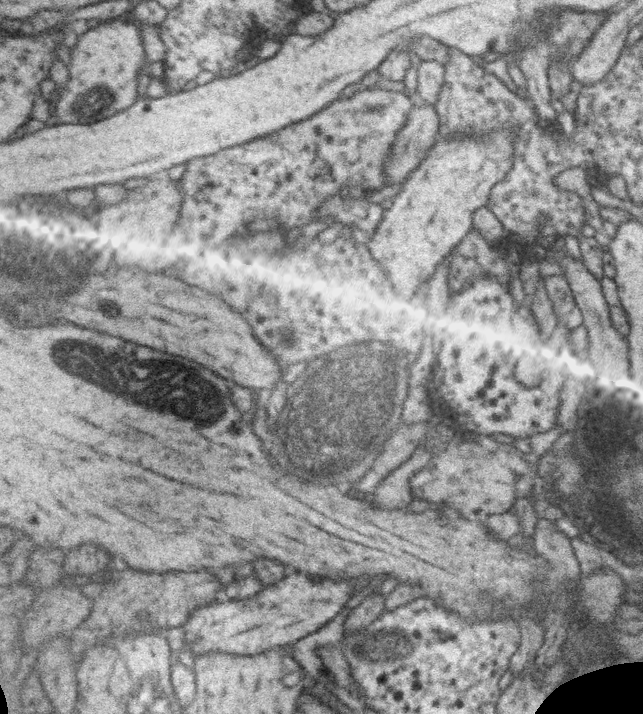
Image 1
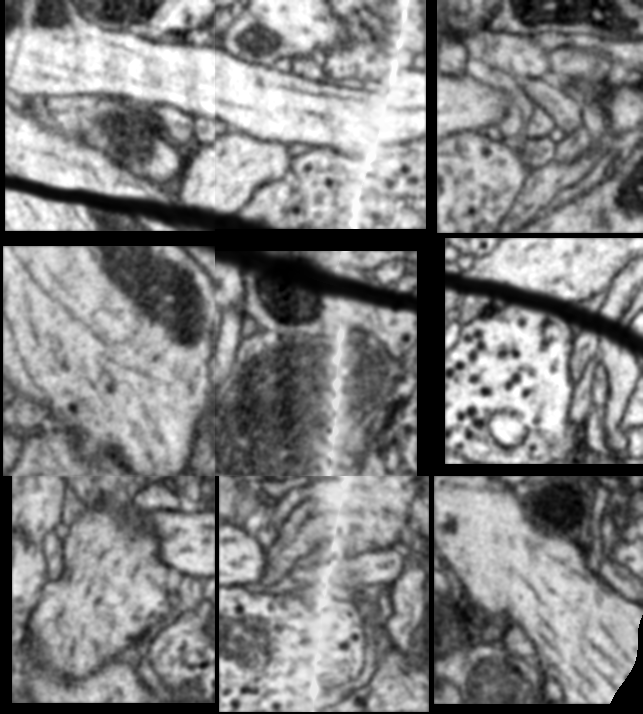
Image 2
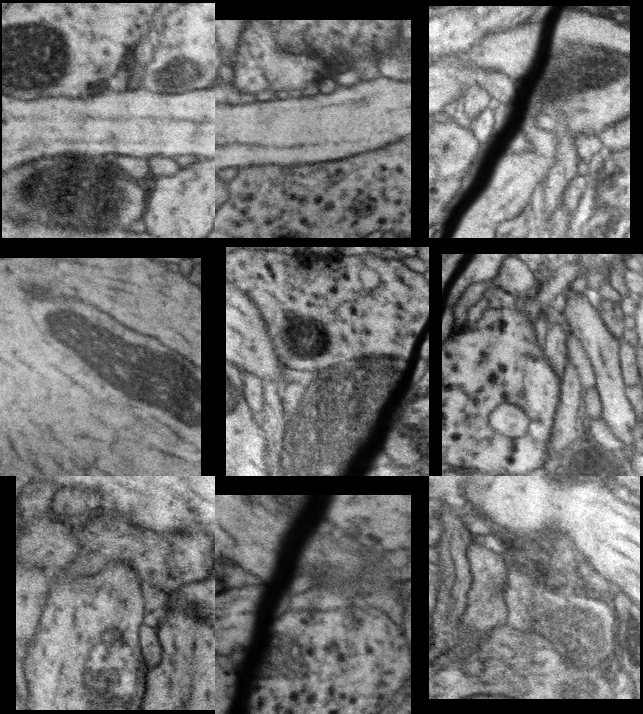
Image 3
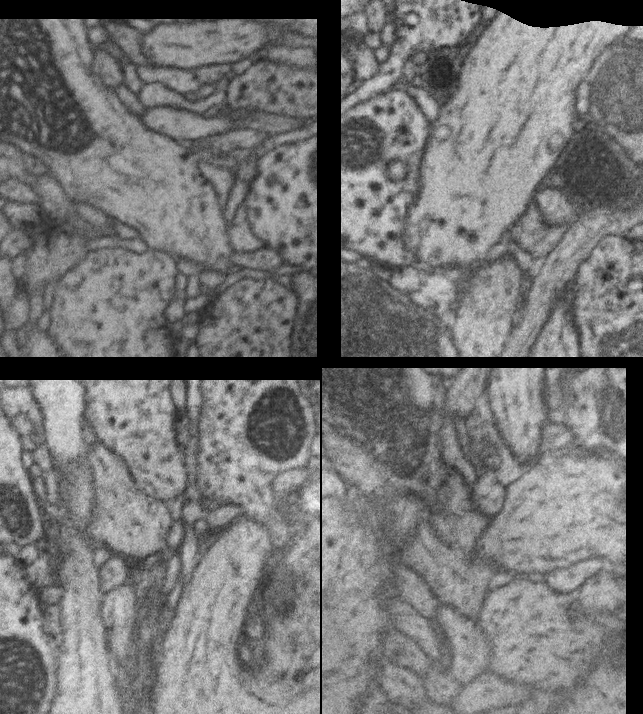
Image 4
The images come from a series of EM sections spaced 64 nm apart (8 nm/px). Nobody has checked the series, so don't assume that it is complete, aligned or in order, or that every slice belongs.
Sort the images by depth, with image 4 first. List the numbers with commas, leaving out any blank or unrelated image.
4, 2, 3, 1

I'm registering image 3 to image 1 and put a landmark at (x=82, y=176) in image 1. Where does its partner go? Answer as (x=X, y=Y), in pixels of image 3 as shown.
(x=146, y=146)

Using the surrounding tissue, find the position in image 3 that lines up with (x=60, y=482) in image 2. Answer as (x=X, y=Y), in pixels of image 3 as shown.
(x=134, y=569)

